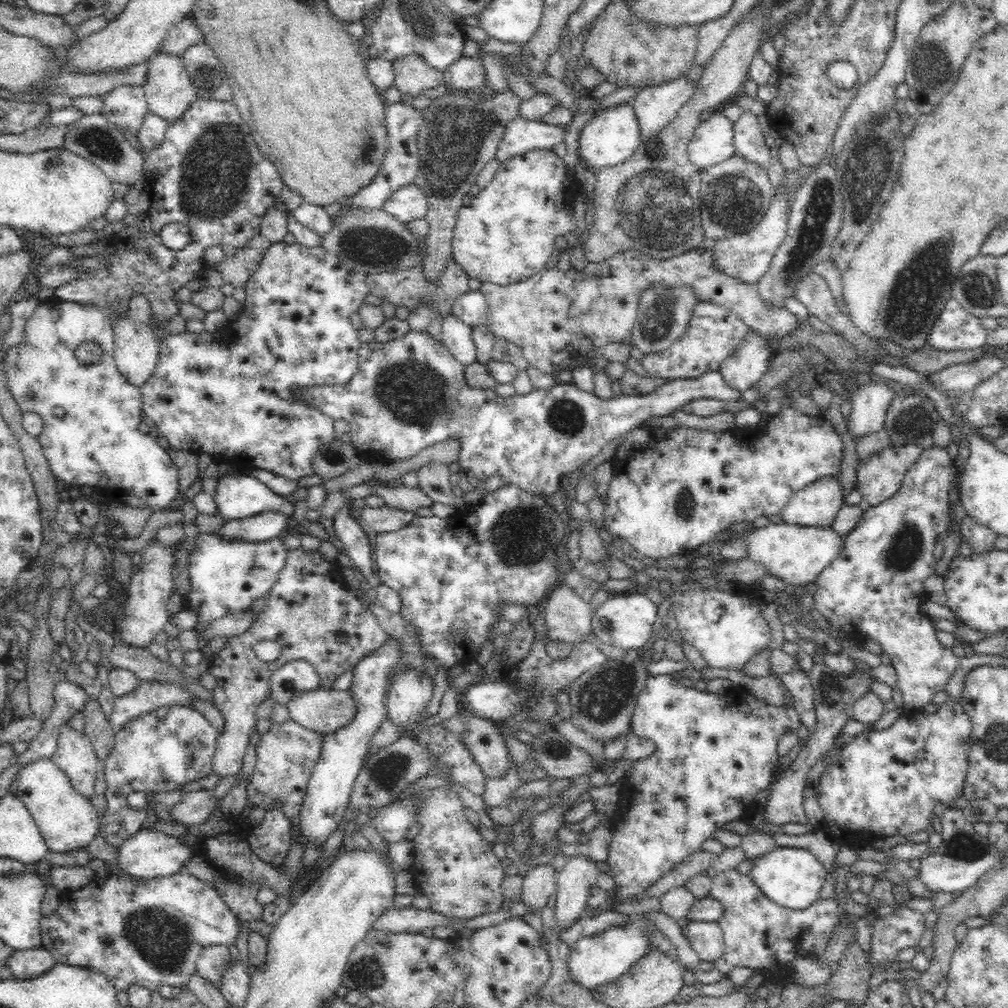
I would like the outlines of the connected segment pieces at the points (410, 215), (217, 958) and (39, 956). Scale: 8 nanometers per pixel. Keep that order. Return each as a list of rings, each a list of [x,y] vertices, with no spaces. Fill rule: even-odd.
[[[412,183],[393,192],[383,209],[400,222],[408,223],[416,218],[425,218],[429,204],[425,192]]]
[[[226,946],[208,948],[197,960],[196,973],[221,990],[222,975],[231,962],[230,950]]]
[[[33,947],[25,950],[13,950],[12,955],[6,959],[6,966],[15,979],[28,980],[48,972],[57,962],[44,947]]]

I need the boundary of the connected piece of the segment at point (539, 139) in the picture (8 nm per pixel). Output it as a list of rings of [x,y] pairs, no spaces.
[[[518,116],[506,126],[506,132],[504,132],[495,158],[502,163],[524,151],[553,150],[558,144],[564,143],[569,128],[570,125],[550,125],[542,120],[535,122]]]

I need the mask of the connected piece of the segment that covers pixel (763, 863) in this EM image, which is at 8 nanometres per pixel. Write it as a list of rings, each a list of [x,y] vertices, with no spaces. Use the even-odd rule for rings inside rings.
[[[777,847],[773,852],[754,859],[750,877],[754,879],[756,887],[778,906],[802,910],[812,906],[819,899],[828,873],[812,852],[804,848]]]

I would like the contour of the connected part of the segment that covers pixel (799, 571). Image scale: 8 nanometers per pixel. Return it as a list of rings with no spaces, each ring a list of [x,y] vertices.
[[[769,523],[761,528],[754,527],[748,536],[743,536],[747,546],[748,554],[746,557],[748,559],[763,564],[769,570],[770,575],[781,578],[786,584],[795,587],[815,582],[822,570],[829,567],[830,563],[833,563],[833,560],[841,555],[844,544],[843,538],[844,535],[838,534],[831,526],[802,526],[788,523]]]

